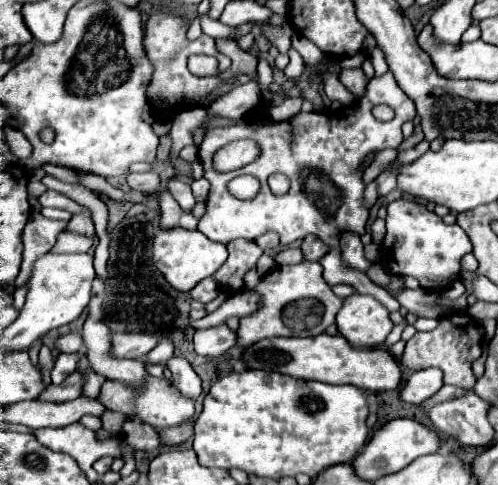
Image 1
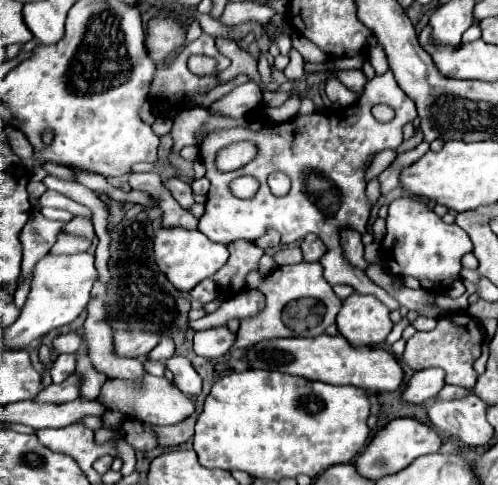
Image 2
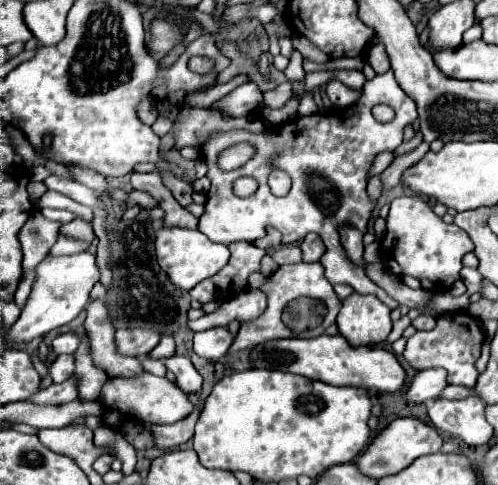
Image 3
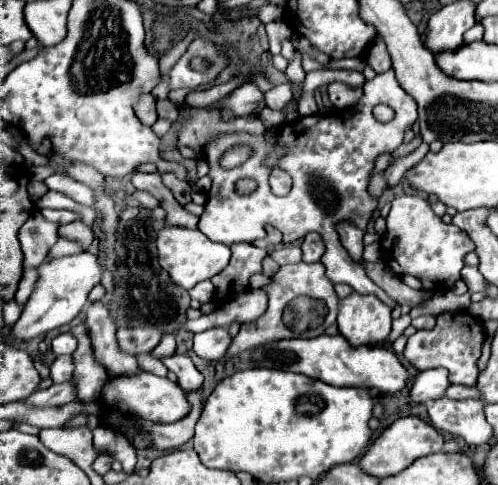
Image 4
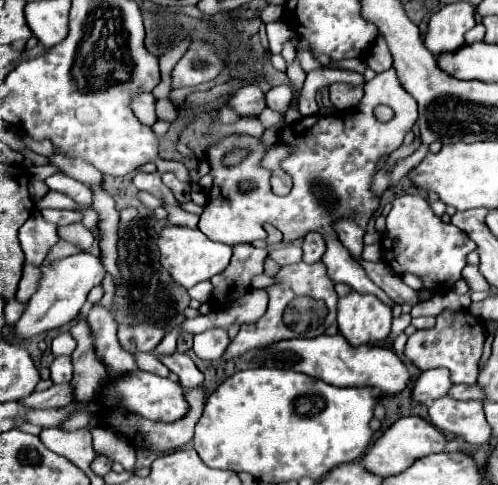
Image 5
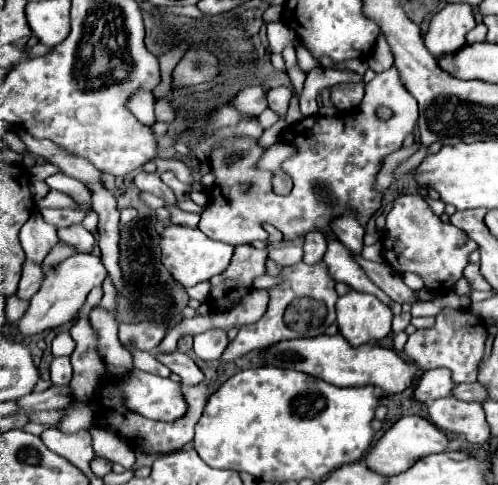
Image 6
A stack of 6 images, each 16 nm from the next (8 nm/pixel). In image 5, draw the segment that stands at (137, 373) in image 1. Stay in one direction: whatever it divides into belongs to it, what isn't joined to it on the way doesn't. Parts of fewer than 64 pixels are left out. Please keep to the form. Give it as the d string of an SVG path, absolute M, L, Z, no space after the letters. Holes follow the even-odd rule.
M96 304L88 310L88 324L94 330L96 354L102 360L102 364L114 370L122 370L126 374L134 372L136 370L134 356L120 346L118 336L116 336L118 324L114 322L112 314L106 308L102 308L100 304Z

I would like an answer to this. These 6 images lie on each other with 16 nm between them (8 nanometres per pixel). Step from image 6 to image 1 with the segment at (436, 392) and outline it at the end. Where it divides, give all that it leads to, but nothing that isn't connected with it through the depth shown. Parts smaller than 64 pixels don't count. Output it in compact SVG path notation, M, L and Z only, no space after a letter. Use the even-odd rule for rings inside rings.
M428 368L428 370L418 370L410 374L408 382L404 384L400 392L400 398L408 404L422 404L444 386L442 376L444 374L440 368Z

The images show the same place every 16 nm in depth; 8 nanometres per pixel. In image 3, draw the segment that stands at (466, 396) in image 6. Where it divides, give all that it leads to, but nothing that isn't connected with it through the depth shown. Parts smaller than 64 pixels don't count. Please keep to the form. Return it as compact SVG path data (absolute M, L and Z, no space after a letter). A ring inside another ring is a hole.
M448 386L442 394L442 398L466 398L466 396L478 396L476 388L466 388L466 386Z

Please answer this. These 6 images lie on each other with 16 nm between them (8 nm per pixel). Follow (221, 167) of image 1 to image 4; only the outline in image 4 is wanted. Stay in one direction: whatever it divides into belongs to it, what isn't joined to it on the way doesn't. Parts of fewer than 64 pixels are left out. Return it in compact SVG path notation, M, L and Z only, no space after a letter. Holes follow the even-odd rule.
M236 146L222 155L222 167L224 169L232 169L245 162L252 154L252 150L248 146Z

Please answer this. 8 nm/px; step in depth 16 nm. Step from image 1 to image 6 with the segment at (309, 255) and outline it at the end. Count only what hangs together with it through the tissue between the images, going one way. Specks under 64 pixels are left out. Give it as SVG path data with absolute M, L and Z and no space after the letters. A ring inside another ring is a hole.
M308 232L306 242L304 242L304 262L306 264L316 264L324 258L326 254L326 238L320 232Z

